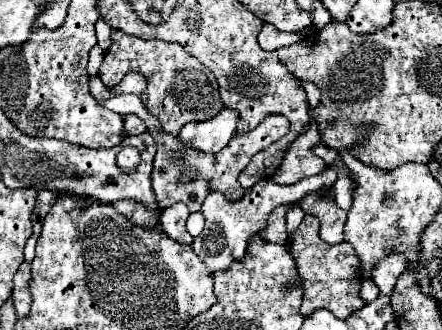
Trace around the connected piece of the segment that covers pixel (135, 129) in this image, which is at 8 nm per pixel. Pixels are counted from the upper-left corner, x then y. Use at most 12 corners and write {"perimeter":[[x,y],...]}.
{"perimeter":[[125,116],[125,130],[143,134],[145,124],[137,116]]}

